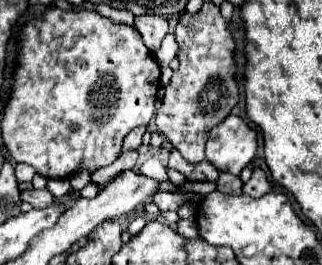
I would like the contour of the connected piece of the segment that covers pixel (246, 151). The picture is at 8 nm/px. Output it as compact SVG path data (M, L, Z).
M230 114L228 120L212 128L206 142L206 160L210 160L216 170L238 176L256 154L256 138L256 130L248 122L236 114Z

